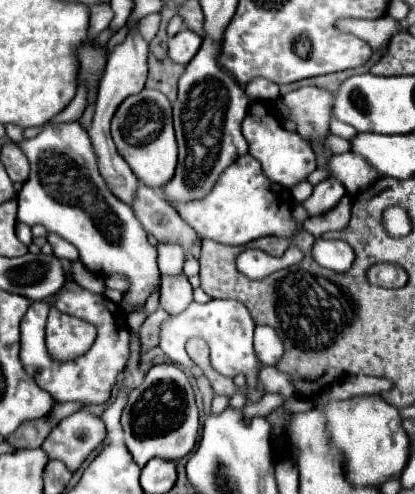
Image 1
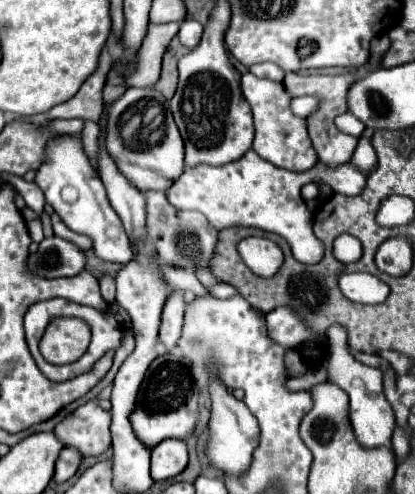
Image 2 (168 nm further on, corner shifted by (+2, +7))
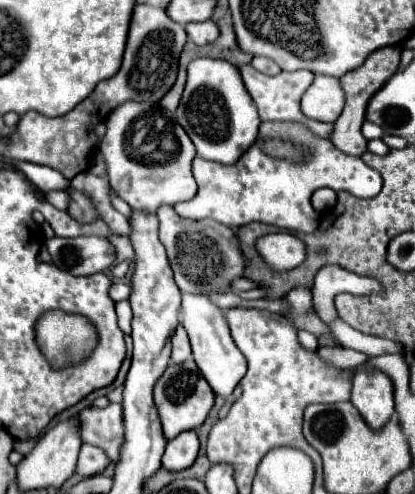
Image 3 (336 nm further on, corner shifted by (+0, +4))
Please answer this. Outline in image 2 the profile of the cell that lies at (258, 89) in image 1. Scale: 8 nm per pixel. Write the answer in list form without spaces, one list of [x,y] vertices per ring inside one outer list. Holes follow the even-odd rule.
[[[258,63],[250,67],[250,73],[254,73],[256,77],[266,77],[270,81],[282,81],[284,79],[284,71],[274,65],[274,63]]]

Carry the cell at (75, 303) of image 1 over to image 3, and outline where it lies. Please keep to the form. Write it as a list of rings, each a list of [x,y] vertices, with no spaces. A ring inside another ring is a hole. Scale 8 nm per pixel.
[[[52,310],[40,316],[36,342],[48,362],[60,368],[84,360],[96,344],[96,332],[84,316],[68,316],[62,310]]]

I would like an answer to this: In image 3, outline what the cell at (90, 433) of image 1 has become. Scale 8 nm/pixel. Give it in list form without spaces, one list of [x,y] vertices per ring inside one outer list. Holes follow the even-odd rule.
[[[122,404],[108,408],[86,408],[80,412],[82,440],[106,450],[112,462],[120,460],[120,444],[124,442],[124,416]]]

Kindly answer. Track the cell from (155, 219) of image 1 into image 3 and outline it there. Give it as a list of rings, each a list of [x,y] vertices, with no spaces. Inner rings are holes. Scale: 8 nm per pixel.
[[[162,206],[156,212],[160,220],[160,242],[168,252],[174,280],[182,292],[190,294],[218,294],[232,290],[232,282],[242,278],[248,260],[242,254],[236,232],[214,220],[186,220],[180,218],[172,206]]]

